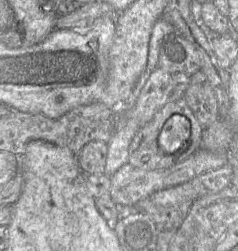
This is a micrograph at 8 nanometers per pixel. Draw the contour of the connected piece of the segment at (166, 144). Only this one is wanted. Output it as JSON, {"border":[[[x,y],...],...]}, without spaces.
{"border":[[[179,114],[172,115],[164,124],[158,137],[158,145],[165,154],[182,153],[191,135],[189,120]]]}

